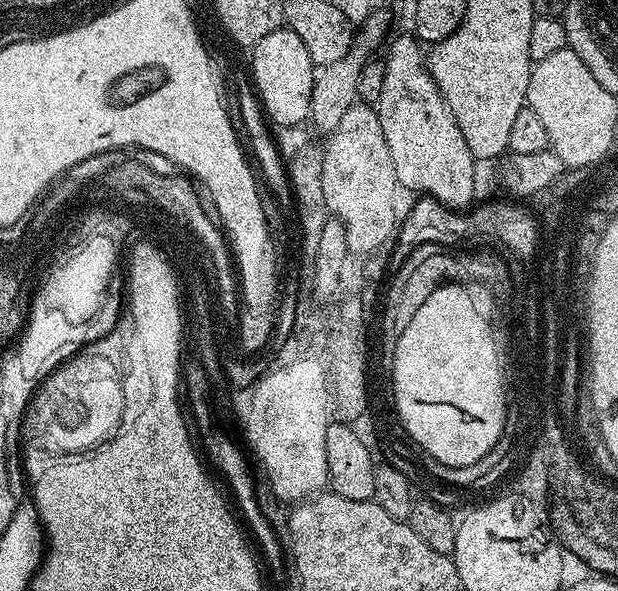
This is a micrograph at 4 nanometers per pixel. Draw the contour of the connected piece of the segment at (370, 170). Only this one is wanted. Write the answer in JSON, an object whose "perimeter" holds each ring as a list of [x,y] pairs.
{"perimeter":[[[355,104],[350,106],[344,116],[340,119],[340,124],[336,124],[336,128],[325,139],[326,150],[321,151],[322,155],[322,183],[324,184],[324,200],[326,201],[327,211],[340,224],[343,225],[344,232],[347,233],[347,248],[349,253],[355,254],[356,252],[372,252],[373,250],[381,250],[387,245],[385,243],[393,234],[397,235],[402,228],[402,221],[408,216],[410,209],[414,207],[414,199],[416,197],[415,191],[409,190],[404,185],[400,184],[396,178],[396,171],[393,168],[391,153],[388,152],[388,143],[384,140],[384,131],[380,126],[378,119],[378,111],[373,105],[370,104]]]}

